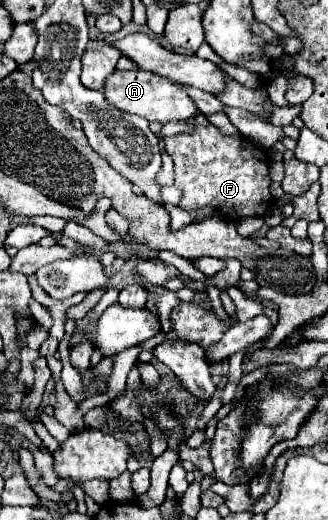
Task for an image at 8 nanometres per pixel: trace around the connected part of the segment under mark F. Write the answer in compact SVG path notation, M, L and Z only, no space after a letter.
M205 116L195 118L195 132L193 134L177 134L171 138L163 138L165 150L175 162L175 184L183 192L183 210L197 210L203 206L213 206L225 220L239 222L249 216L265 216L273 206L273 196L269 192L269 158L263 148L253 144L245 138L223 136L219 128L207 122Z

